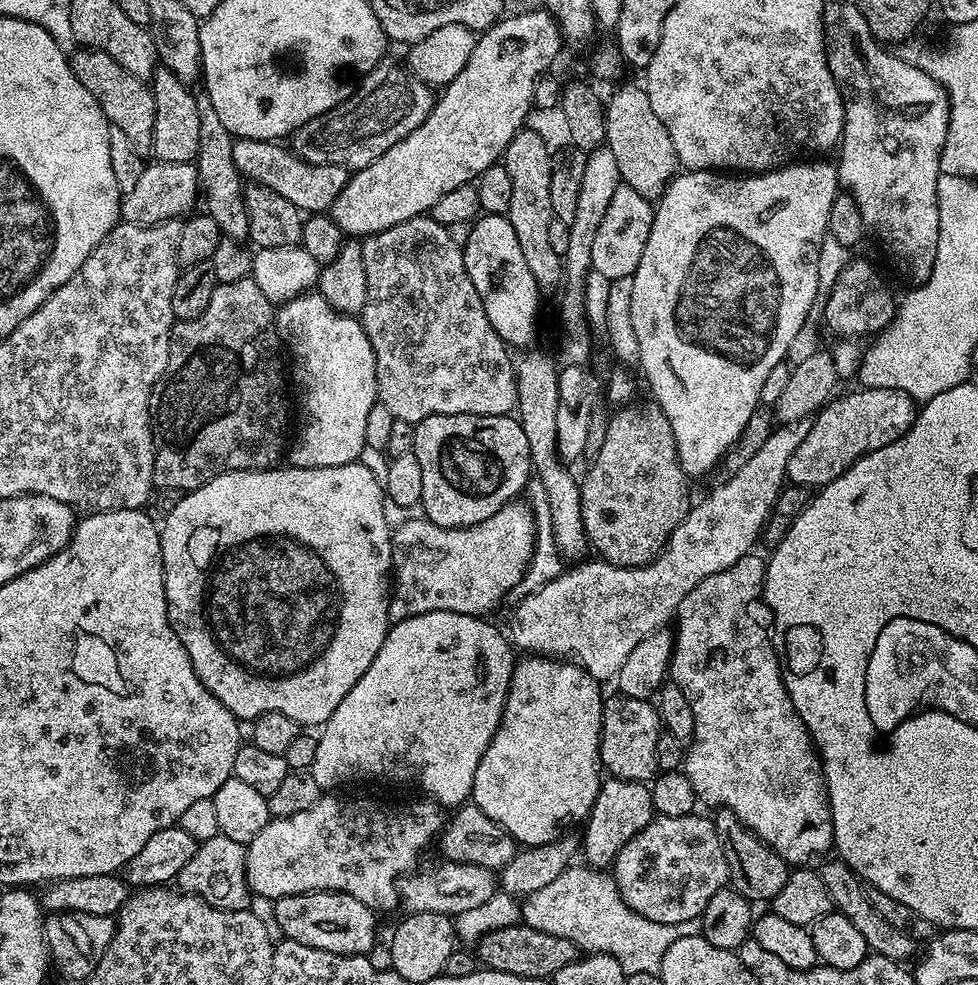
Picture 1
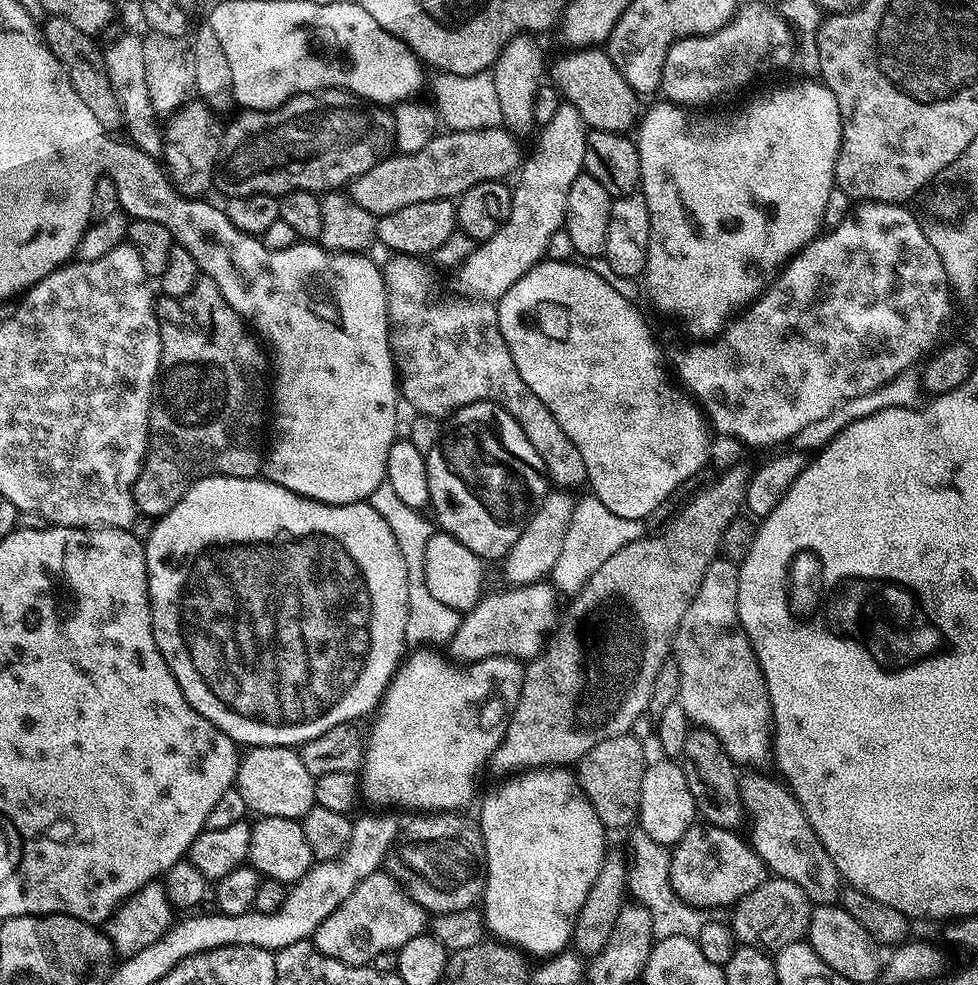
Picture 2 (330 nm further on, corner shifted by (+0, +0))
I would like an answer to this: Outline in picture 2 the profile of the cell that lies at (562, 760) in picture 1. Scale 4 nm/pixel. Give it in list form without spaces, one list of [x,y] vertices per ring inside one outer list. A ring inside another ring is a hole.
[[[564,766],[537,769],[504,785],[480,808],[478,825],[484,837],[487,880],[482,911],[487,931],[497,941],[532,956],[551,958],[569,947],[574,922],[606,859],[603,822],[580,788],[575,771]]]

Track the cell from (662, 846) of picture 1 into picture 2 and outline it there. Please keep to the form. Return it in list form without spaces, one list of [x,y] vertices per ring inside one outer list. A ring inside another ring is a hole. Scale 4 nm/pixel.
[[[697,822],[671,849],[671,878],[677,894],[696,908],[711,910],[735,906],[743,896],[769,879],[770,873],[762,858],[731,828],[719,828]]]

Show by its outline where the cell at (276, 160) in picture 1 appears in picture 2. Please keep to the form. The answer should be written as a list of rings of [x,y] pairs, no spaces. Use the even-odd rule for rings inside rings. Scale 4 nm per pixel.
[[[494,127],[494,128],[486,128],[486,129],[474,129],[472,131],[445,131],[437,133],[433,138],[423,147],[420,151],[414,151],[410,153],[399,153],[385,157],[381,159],[379,163],[375,166],[371,167],[370,170],[366,172],[366,174],[362,174],[358,179],[353,180],[349,185],[348,193],[351,199],[359,204],[360,207],[364,210],[369,210],[373,216],[379,218],[384,216],[386,213],[393,213],[394,210],[400,210],[403,206],[414,205],[415,202],[426,202],[426,201],[434,201],[434,200],[444,200],[444,199],[455,199],[458,198],[462,193],[470,188],[470,186],[477,185],[478,182],[484,181],[494,181],[501,180],[508,177],[507,175],[512,173],[512,175],[519,169],[523,158],[524,158],[524,150],[521,150],[520,144],[517,141],[517,135],[515,133],[509,132],[509,130],[503,127]]]

